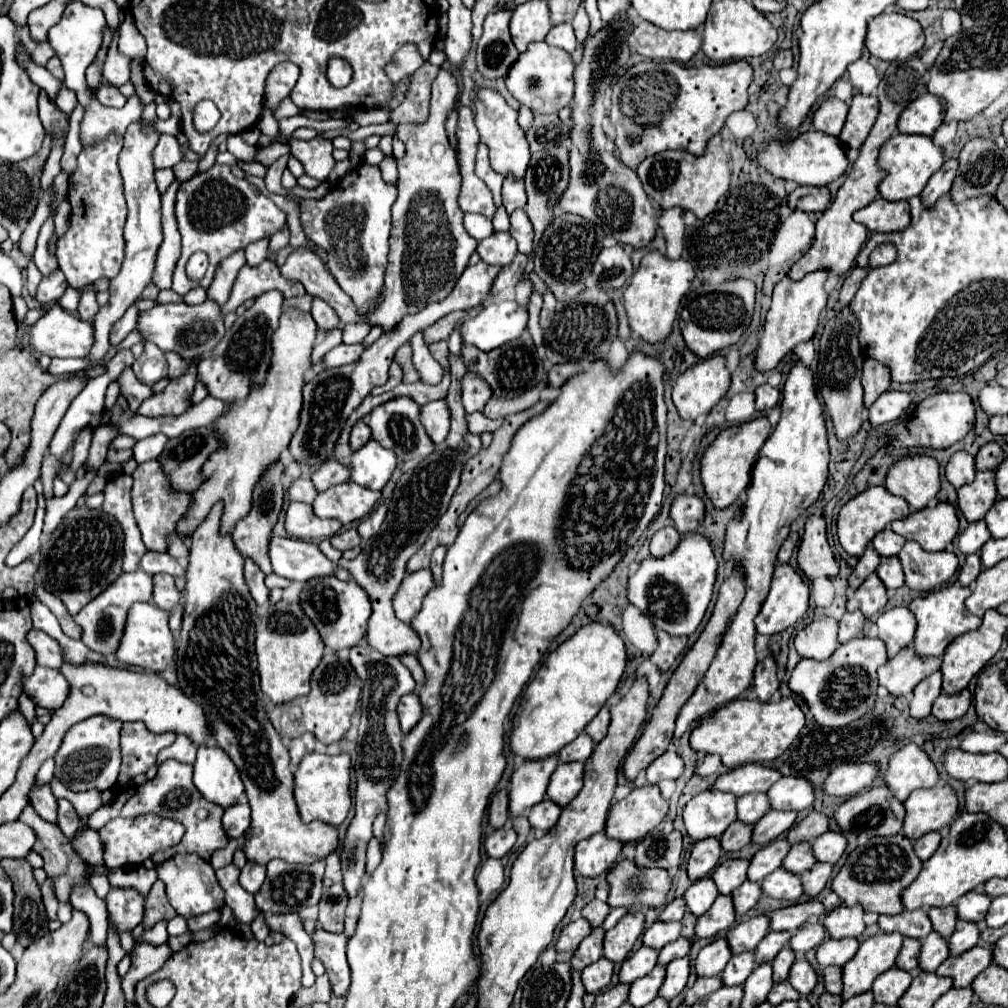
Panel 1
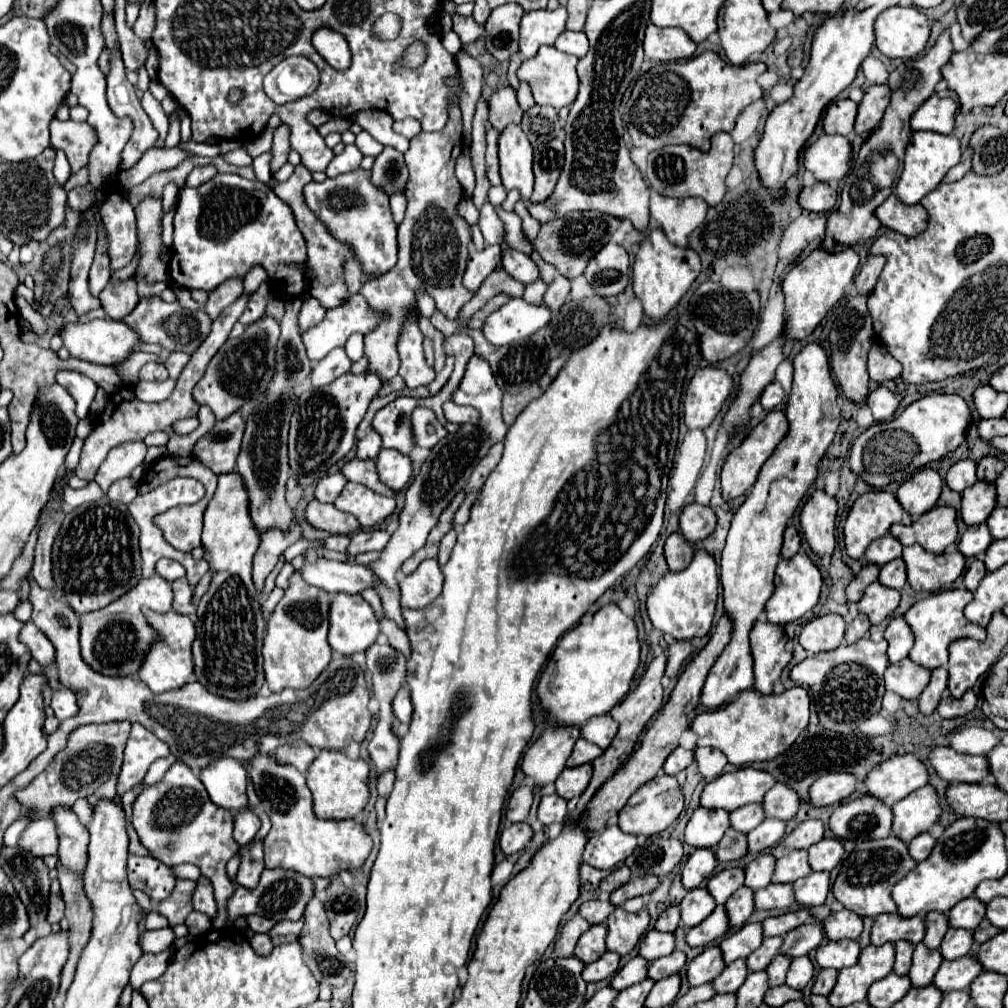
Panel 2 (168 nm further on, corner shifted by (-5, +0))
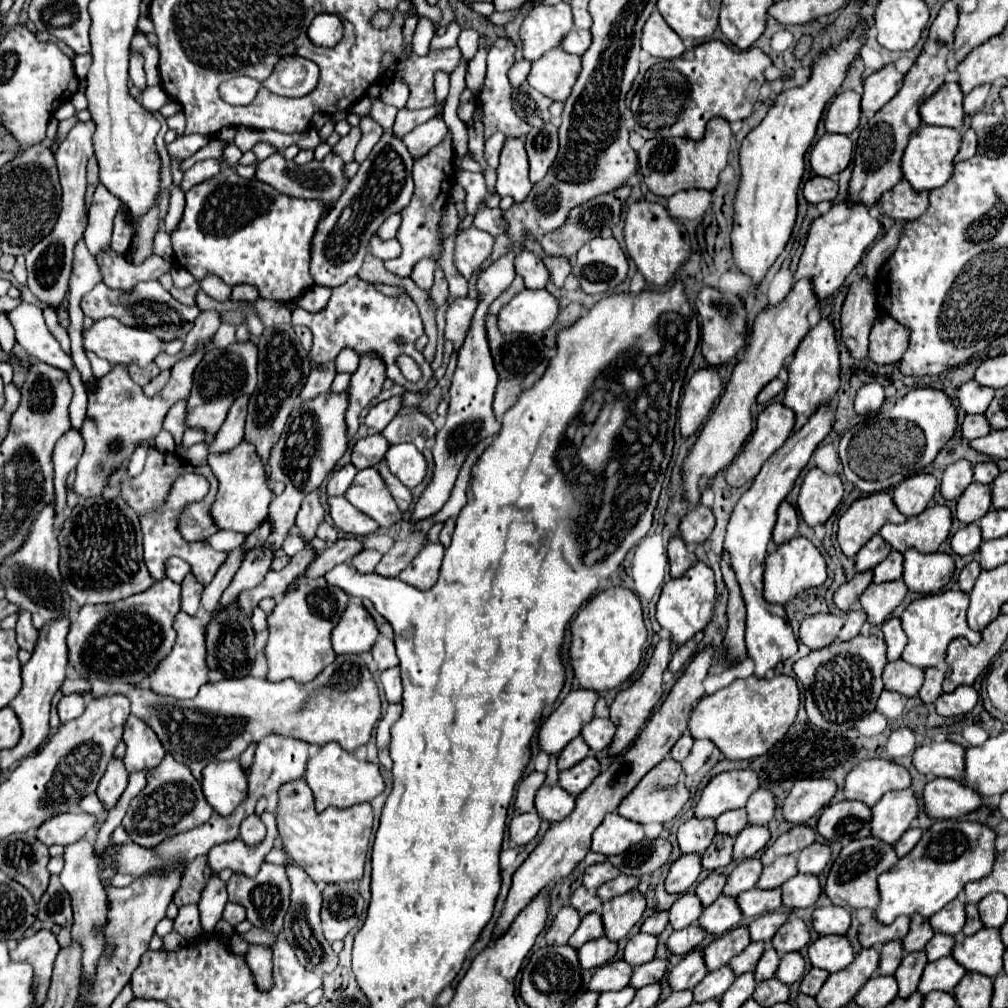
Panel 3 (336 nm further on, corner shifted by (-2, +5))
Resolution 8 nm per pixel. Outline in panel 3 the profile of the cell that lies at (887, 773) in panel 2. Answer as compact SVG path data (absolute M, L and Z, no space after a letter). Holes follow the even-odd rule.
M861 760L847 776L843 786L843 796L847 800L859 800L867 806L877 804L877 800L889 790L909 788L909 772L889 760Z

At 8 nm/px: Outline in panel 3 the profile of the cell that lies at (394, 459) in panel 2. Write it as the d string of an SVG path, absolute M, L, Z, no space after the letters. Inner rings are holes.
M395 444L389 448L387 456L389 470L407 486L415 488L423 482L427 474L427 460L413 444Z

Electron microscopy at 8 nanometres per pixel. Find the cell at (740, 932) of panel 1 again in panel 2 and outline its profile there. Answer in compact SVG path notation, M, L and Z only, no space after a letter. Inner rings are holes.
M744 923L736 933L728 935L722 943L722 957L726 963L732 963L740 957L748 957L752 951L756 951L764 941L762 925L760 923Z

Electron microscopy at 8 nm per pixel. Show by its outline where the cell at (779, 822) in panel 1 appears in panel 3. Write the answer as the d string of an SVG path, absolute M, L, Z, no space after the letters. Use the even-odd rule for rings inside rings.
M747 826L735 836L733 844L733 860L745 860L759 854L769 842L767 826Z

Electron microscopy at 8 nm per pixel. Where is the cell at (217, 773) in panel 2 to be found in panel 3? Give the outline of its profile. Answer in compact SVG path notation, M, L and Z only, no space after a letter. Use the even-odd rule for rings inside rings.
M239 760L209 764L203 770L203 794L219 816L229 816L247 796L247 776Z

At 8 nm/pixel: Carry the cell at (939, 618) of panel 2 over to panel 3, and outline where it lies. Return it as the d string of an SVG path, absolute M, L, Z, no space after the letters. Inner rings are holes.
M945 590L945 592L937 592L937 594L929 594L913 600L901 614L903 630L909 636L909 644L903 650L903 660L917 668L931 668L945 660L945 650L951 640L963 636L969 640L969 644L973 646L979 644L981 634L973 632L965 620L967 606L969 606L969 594L961 590Z

